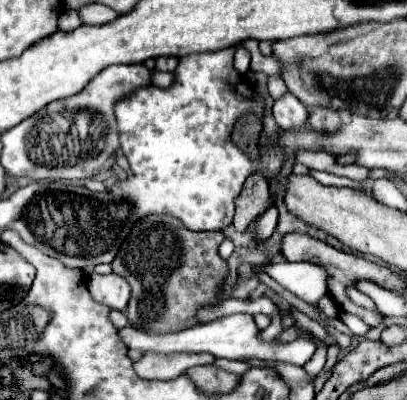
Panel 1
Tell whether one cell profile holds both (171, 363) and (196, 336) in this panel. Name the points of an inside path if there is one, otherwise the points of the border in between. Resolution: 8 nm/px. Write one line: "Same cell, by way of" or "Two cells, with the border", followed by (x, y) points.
Two cells, with the border (143, 355), (147, 354), (148, 352), (157, 352), (160, 354), (171, 354), (178, 352), (207, 352), (208, 354), (213, 354), (218, 360)

